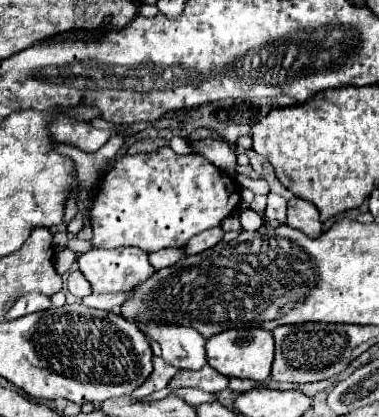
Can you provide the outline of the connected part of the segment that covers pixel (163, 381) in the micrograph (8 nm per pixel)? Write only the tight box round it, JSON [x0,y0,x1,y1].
[130,356,178,398]

